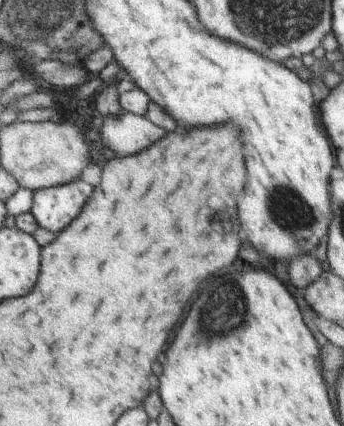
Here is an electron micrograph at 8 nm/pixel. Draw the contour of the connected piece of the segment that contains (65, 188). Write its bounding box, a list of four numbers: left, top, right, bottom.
[31,179,92,234]

